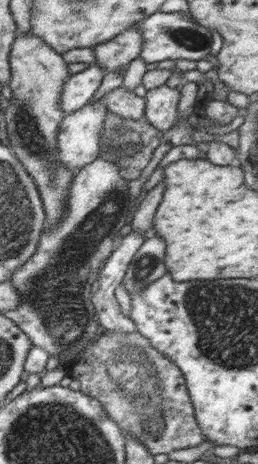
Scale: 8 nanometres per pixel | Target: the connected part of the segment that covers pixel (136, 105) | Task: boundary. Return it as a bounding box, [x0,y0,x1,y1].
[103,86,145,119]

